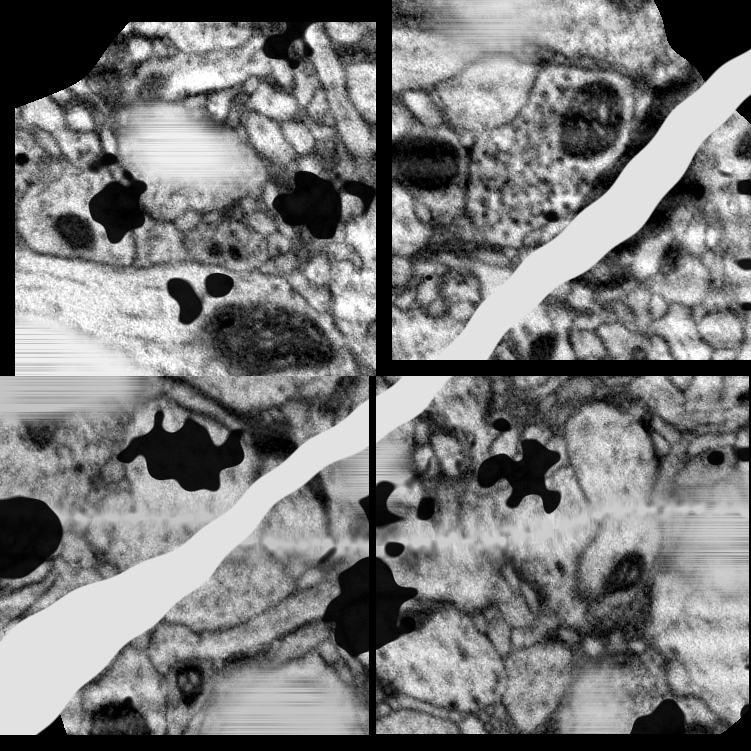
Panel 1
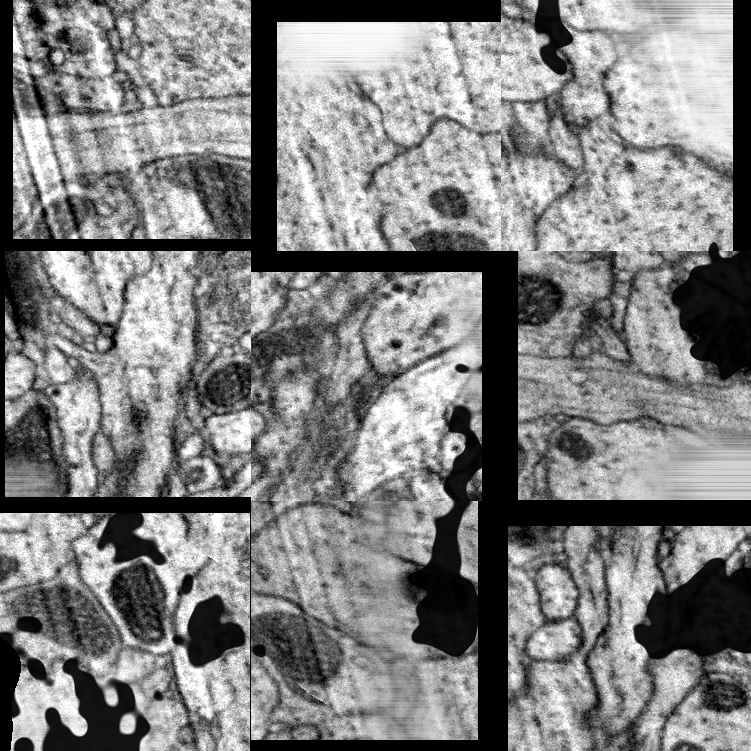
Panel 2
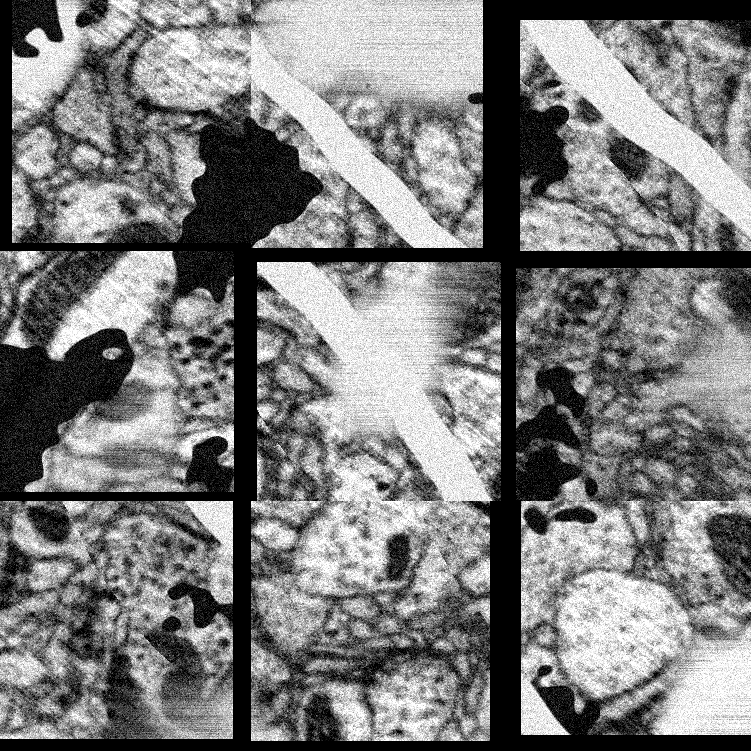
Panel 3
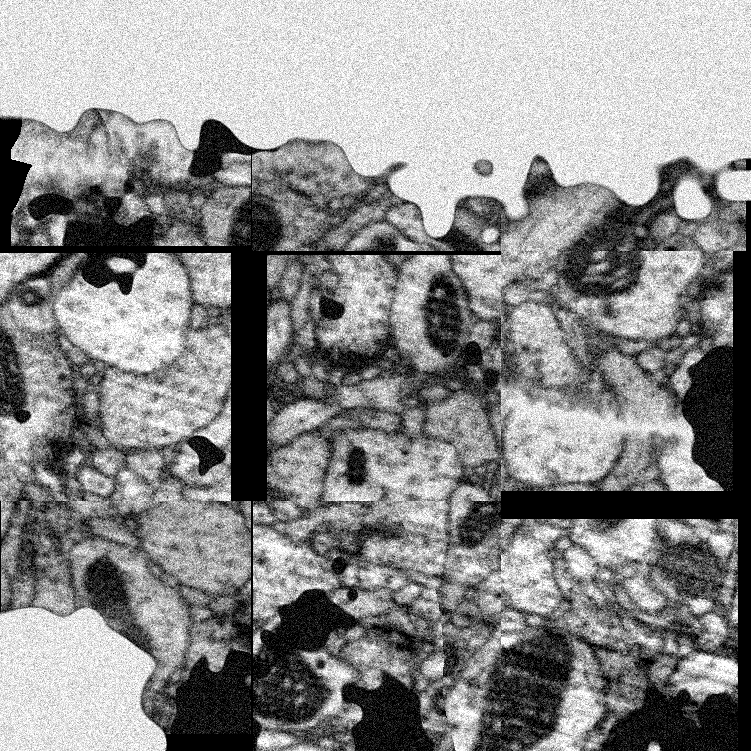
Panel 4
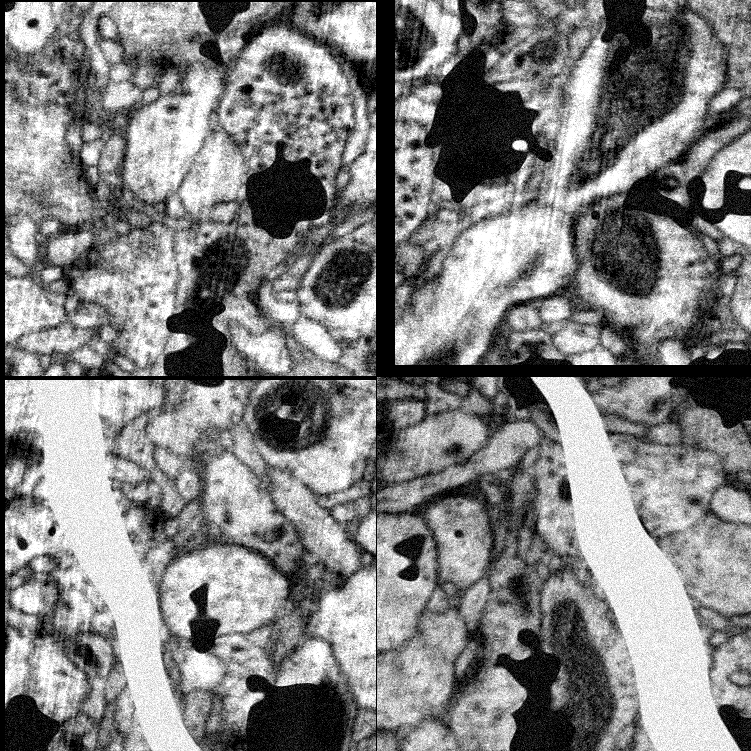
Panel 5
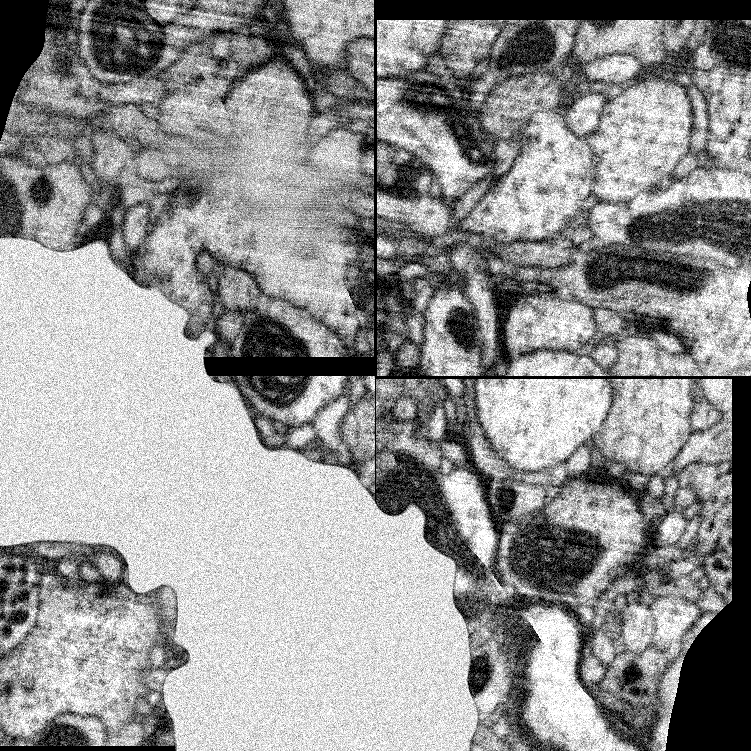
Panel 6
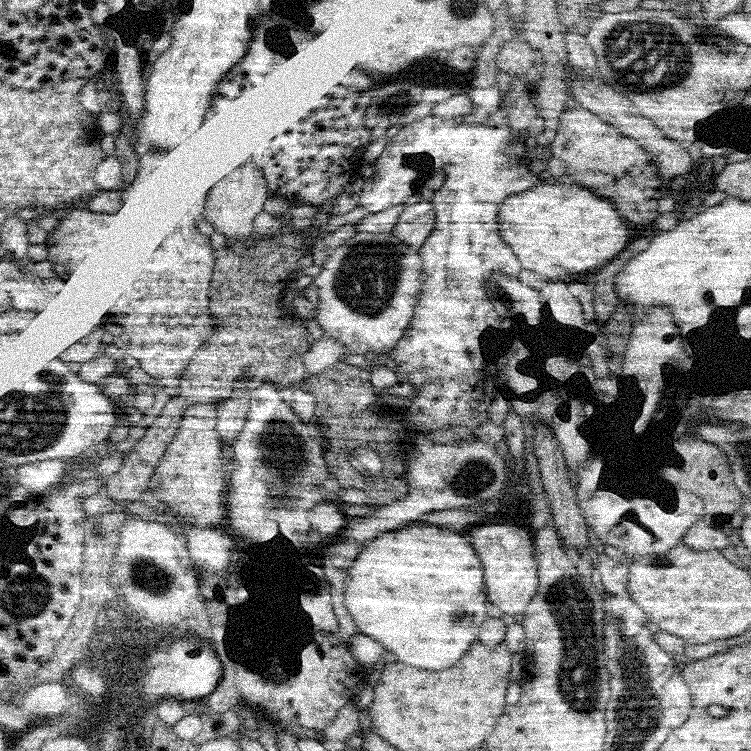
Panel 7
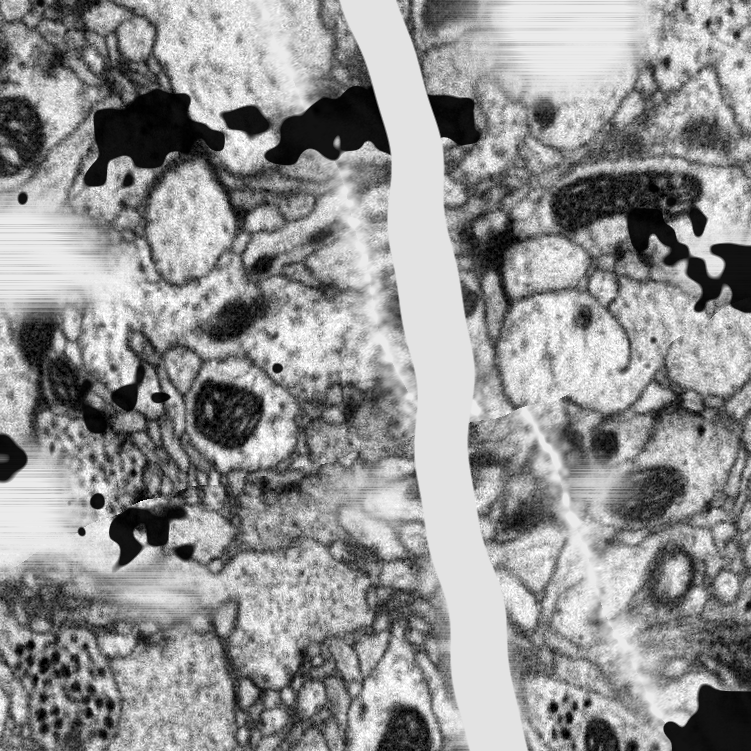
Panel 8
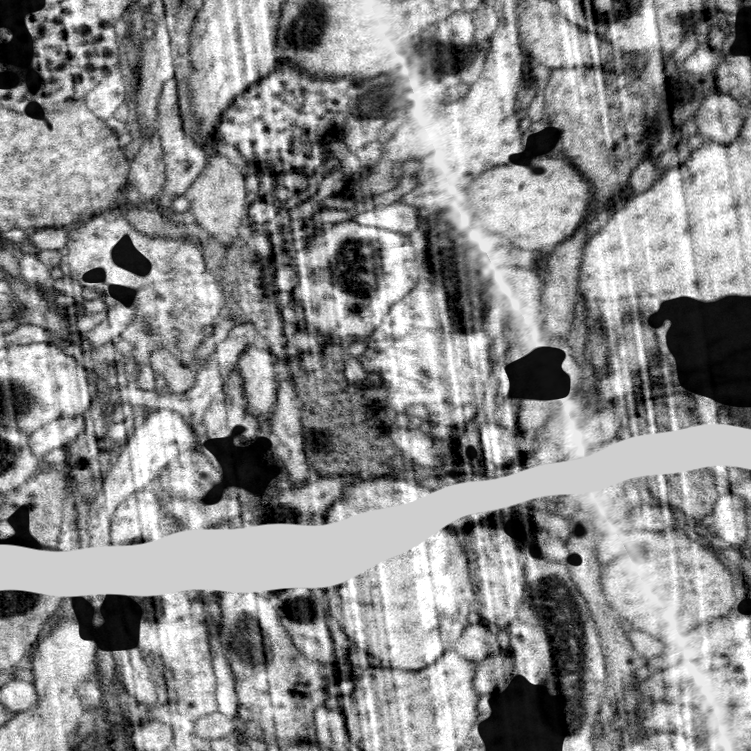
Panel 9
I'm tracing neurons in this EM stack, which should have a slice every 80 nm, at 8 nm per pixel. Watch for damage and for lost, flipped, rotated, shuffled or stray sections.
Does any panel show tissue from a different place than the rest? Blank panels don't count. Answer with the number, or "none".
2

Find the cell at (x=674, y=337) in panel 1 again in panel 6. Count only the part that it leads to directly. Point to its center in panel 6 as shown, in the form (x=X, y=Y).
(x=134, y=226)

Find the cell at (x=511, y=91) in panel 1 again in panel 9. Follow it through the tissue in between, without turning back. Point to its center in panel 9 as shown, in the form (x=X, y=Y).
(x=217, y=199)

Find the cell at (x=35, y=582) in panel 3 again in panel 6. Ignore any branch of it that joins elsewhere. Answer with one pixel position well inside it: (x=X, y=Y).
(x=238, y=290)

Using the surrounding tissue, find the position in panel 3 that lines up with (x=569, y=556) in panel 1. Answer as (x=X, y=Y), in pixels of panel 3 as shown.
(x=368, y=707)

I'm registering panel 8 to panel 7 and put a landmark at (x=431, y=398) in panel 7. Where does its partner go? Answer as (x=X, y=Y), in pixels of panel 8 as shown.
(x=339, y=357)

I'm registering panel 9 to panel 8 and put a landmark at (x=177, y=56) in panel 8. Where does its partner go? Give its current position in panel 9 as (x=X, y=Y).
(x=704, y=172)

